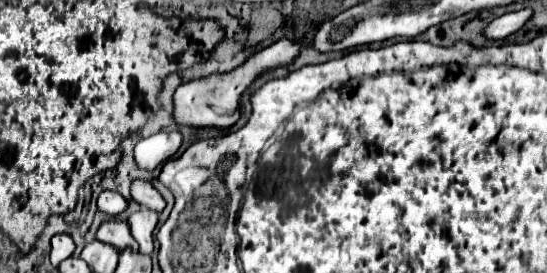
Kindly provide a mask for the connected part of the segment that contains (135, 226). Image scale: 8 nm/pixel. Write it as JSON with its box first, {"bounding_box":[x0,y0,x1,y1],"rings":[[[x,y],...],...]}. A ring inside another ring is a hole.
{"bounding_box":[129,209,157,255],"rings":[[[141,209],[129,217],[131,235],[139,243],[139,253],[153,255],[153,229],[157,225],[157,213],[149,209]]]}

